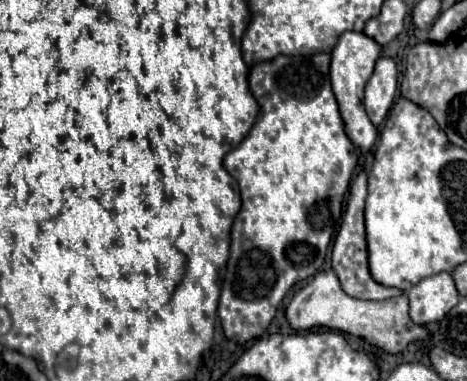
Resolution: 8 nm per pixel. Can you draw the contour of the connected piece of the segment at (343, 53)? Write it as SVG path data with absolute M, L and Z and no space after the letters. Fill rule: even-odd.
M343 32L331 52L329 78L331 78L333 94L339 102L339 112L345 122L347 136L351 138L351 142L355 146L359 146L365 152L373 146L373 142L377 138L377 128L371 124L371 120L367 118L367 112L363 108L363 88L365 88L369 76L373 74L375 62L381 58L381 50L383 50L381 44L377 44L371 36L367 36L363 32Z

